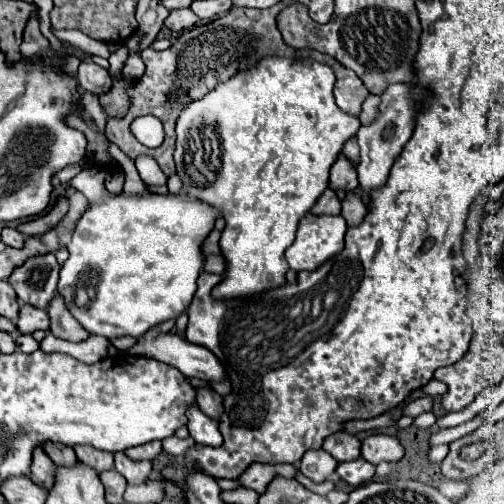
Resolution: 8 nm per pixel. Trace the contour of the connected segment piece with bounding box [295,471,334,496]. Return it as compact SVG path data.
M299 471L296 472L295 479L298 480L298 482L302 482L306 488L310 488L312 492L318 492L318 494L322 494L322 496L326 496L326 494L334 488L334 484L332 484L330 480L316 484L316 482L310 482L306 476L302 476Z

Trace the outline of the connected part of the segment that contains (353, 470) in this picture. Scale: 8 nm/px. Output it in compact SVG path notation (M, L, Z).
M358 458L358 460L350 460L350 462L340 462L336 472L350 486L360 486L360 484L366 484L372 480L374 466L370 462L366 462L364 458Z

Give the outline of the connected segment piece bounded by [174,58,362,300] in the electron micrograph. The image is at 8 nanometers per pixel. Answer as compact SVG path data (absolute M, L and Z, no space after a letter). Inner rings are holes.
M264 58L256 68L250 68L230 78L228 82L218 84L202 100L194 100L192 104L188 104L178 116L174 160L176 174L182 180L182 192L216 208L226 220L220 236L220 250L226 260L226 272L220 284L216 284L212 290L218 300L258 296L266 290L286 284L288 262L284 258L284 252L294 242L302 216L310 212L320 194L328 188L328 172L334 160L338 160L342 144L352 138L362 126L356 116L346 114L336 106L332 96L334 80L336 78L332 68L314 60ZM206 126L214 128L222 148L222 164L216 174L196 170L184 160L184 150L192 136L192 130L204 130Z

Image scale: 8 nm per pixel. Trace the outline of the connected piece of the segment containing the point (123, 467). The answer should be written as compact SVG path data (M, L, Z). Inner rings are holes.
M118 452L114 454L114 468L128 480L128 484L142 484L152 472L152 462L134 462L126 458L124 452Z

